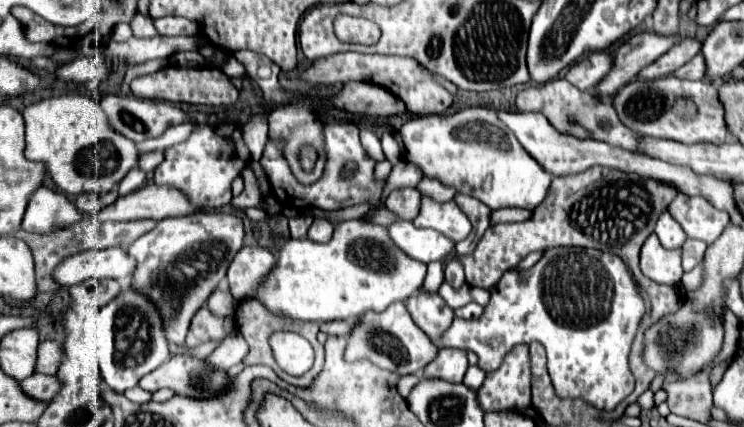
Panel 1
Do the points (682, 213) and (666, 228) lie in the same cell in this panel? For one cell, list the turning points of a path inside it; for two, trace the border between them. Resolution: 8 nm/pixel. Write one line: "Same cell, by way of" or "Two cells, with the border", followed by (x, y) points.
Two cells, with the border (668, 210), (671, 217), (683, 228), (688, 238)

